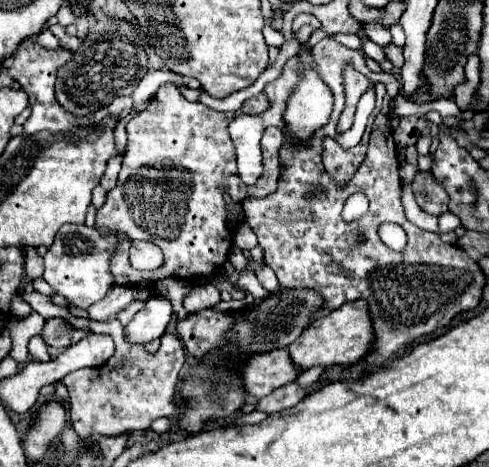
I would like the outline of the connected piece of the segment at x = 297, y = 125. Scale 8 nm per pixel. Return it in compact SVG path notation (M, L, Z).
M301 43L299 57L303 63L303 81L295 87L283 119L299 141L307 141L315 129L327 123L333 111L333 95L327 85L323 85L319 75L311 69L309 49L305 43Z

